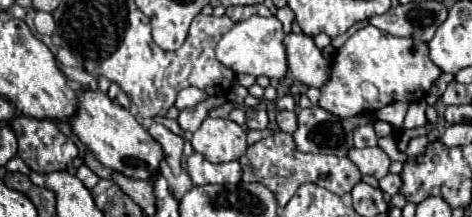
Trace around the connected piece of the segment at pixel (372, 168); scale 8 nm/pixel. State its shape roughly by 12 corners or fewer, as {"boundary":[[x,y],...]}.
{"boundary":[[379,146],[351,148],[349,158],[363,174],[381,180],[391,160]]}

